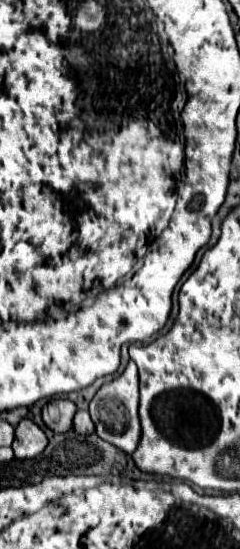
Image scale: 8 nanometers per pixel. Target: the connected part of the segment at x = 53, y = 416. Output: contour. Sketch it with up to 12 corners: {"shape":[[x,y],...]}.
{"shape":[[54,399],[42,409],[44,423],[54,433],[72,429],[76,405]]}

